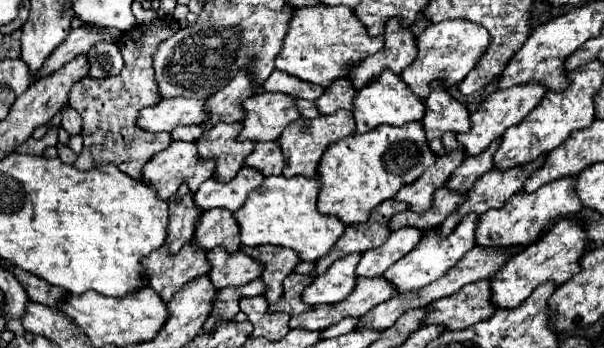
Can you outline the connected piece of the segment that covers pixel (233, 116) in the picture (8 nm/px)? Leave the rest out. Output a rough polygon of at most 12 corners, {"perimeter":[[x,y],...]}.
{"perimeter":[[242,69],[224,89],[206,99],[204,131],[220,121],[244,119],[240,103],[254,95]]}

